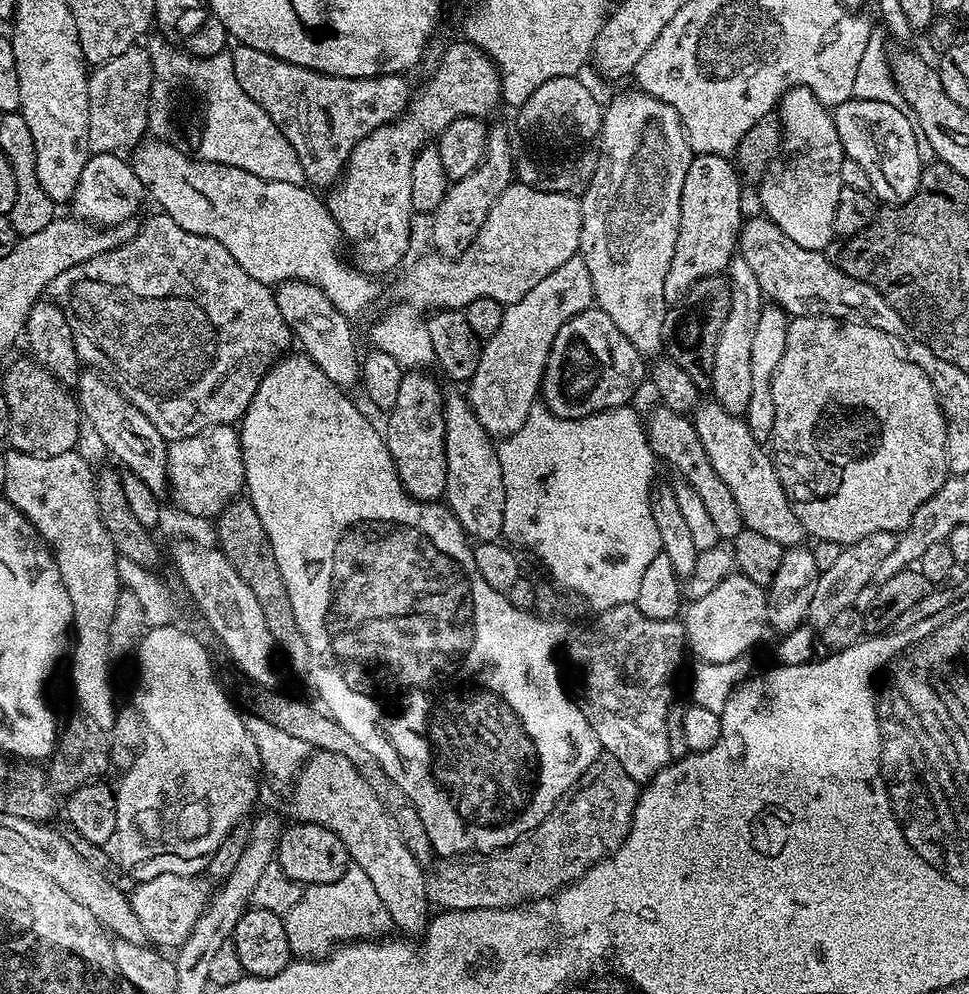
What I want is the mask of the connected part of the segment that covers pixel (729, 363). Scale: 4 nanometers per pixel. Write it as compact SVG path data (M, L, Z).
M739 254L733 256L732 263L728 265L726 279L730 285L730 295L726 301L728 312L723 313L724 325L722 334L718 338L718 346L714 350L714 366L712 367L710 385L712 384L712 392L716 395L713 396L715 403L723 406L730 414L743 416L746 406L750 406L750 389L754 378L754 374L750 374L750 349L754 330L758 330L760 312L766 307L766 300L758 286L758 278L754 278L754 270L750 270L750 265Z

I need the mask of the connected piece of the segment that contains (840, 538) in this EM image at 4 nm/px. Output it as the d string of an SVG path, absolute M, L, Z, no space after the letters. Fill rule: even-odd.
M809 314L789 319L786 354L782 354L782 362L778 362L778 370L774 370L772 393L774 394L774 430L770 441L770 448L773 448L770 455L784 487L784 493L792 503L794 514L798 514L798 522L802 522L805 533L813 541L838 542L841 546L845 546L857 543L867 535L878 534L879 531L899 534L908 527L918 506L922 506L922 502L938 494L938 490L942 490L942 486L948 481L950 475L946 454L948 424L944 420L944 412L940 409L940 400L936 396L934 386L928 375L917 364L913 364L911 360L901 355L897 341L882 330L874 330L874 326L861 324L858 320L845 320L827 314Z

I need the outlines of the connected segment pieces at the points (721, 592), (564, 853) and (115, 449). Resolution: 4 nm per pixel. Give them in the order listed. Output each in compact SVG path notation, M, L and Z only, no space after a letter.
M739 574L730 575L722 582L718 582L718 586L714 586L714 590L710 590L710 594L706 594L701 600L691 601L683 613L682 623L688 635L691 655L696 655L697 661L705 664L725 664L731 660L747 657L748 651L763 638L764 628L766 632L769 627L768 598L765 589L750 582L750 578Z
M601 754L581 774L576 787L569 788L554 810L527 836L475 858L441 859L440 865L437 863L426 876L429 905L465 912L475 908L518 908L525 902L553 896L620 848L632 828L639 796L638 782L622 770L618 758Z
M95 370L81 371L74 385L74 395L87 427L89 424L96 431L101 446L112 452L114 459L121 460L127 471L142 478L142 482L146 482L156 496L163 497L164 488L166 492L169 441L158 434L158 426L154 426L154 422L150 422L150 418L146 418L146 414L142 414L134 402L127 400L107 378Z

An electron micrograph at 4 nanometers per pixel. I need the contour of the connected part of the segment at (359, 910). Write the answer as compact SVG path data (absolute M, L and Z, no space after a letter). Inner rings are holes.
M349 866L346 874L333 884L307 885L294 910L283 917L290 950L300 958L323 958L339 945L384 938L394 928L390 910L386 910L382 898L378 898L374 882L370 882L369 876L355 866Z

